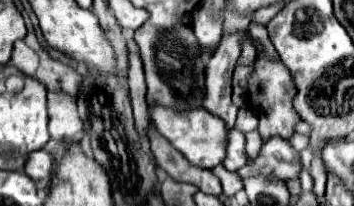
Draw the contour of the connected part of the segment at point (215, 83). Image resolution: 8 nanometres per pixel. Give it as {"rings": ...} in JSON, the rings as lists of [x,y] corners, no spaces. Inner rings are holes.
{"rings":[[[236,33],[224,37],[216,49],[216,53],[206,63],[206,91],[202,99],[202,107],[220,117],[226,123],[226,129],[232,129],[236,123],[238,107],[232,103],[232,71],[240,57],[240,41],[244,33]]]}

